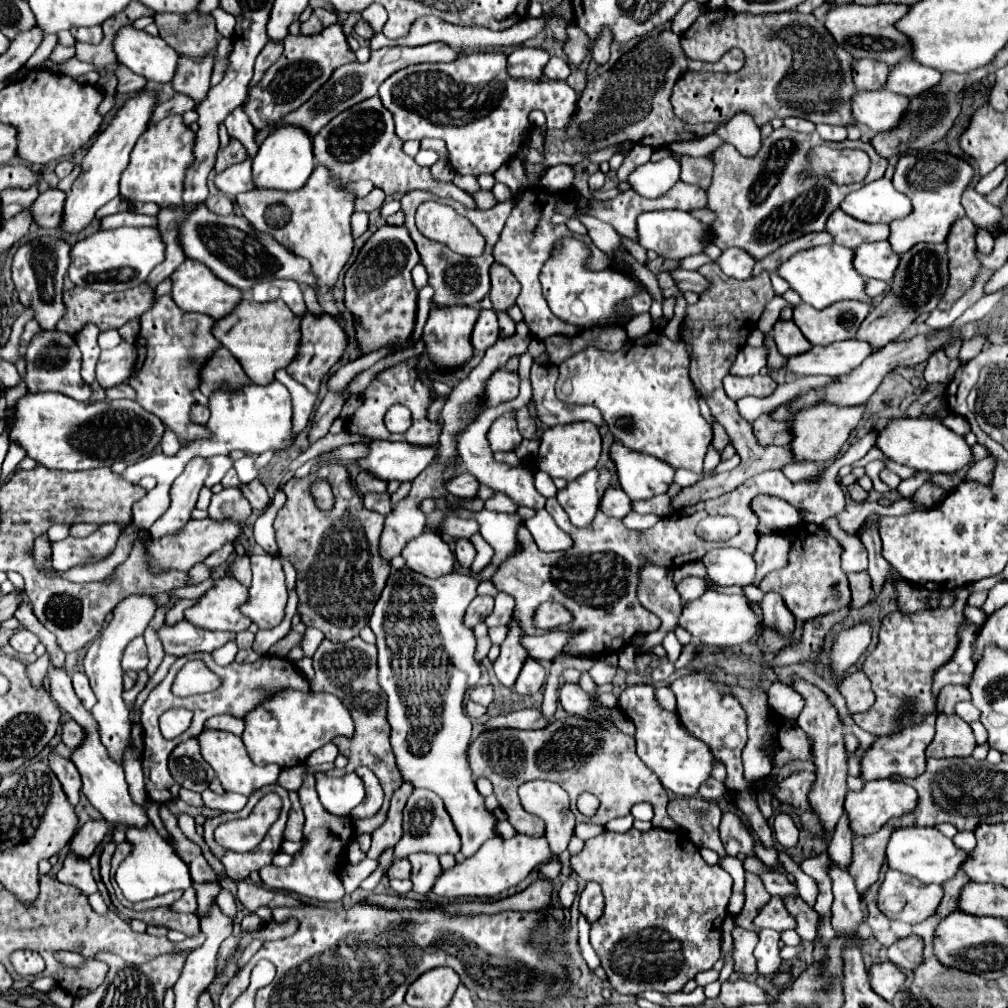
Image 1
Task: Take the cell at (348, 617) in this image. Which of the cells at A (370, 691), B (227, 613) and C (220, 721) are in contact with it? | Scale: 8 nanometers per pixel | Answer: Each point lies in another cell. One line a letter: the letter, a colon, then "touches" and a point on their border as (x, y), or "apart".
A: touches (340, 641)
B: apart
C: apart

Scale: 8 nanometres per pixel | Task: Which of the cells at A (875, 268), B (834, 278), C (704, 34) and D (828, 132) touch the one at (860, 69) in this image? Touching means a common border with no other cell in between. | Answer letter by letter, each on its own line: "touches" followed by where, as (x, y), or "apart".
A: apart
B: apart
C: touches (851, 76)
D: apart

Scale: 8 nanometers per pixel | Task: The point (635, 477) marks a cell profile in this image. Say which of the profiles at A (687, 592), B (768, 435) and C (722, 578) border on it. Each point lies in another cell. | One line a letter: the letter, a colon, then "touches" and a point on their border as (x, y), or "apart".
A: apart
B: apart
C: apart

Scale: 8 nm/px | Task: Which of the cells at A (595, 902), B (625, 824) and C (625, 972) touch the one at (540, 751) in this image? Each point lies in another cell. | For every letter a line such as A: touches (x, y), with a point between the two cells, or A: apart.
A: apart
B: touches (616, 817)
C: touches (667, 829)

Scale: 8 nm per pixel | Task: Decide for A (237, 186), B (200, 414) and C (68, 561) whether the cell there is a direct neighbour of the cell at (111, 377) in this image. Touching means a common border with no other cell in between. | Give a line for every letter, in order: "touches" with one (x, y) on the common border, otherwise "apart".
A: apart
B: apart
C: apart

